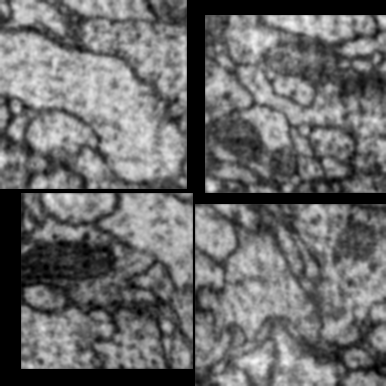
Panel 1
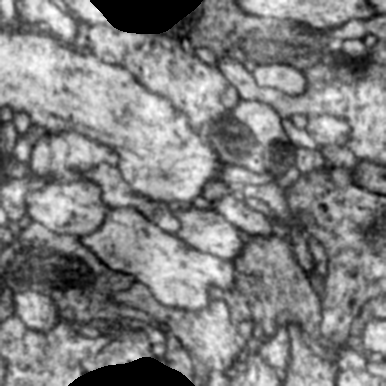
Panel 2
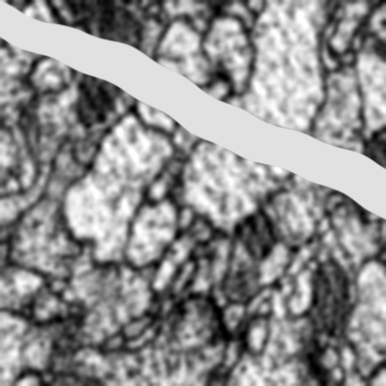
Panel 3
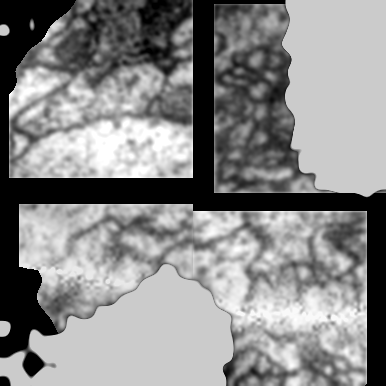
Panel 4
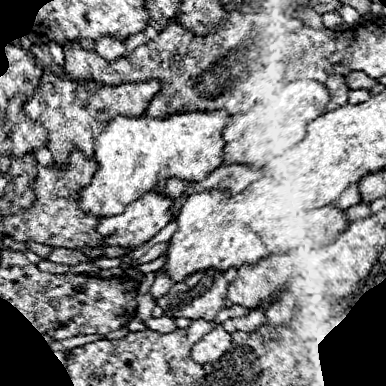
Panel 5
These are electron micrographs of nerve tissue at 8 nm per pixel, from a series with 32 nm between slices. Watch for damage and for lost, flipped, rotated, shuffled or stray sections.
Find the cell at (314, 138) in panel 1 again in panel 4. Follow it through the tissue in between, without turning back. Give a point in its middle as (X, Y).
(257, 61)

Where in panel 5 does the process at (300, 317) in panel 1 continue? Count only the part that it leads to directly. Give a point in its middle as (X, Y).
(55, 220)

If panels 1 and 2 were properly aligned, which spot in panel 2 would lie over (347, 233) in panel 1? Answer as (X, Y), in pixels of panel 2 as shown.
(357, 221)

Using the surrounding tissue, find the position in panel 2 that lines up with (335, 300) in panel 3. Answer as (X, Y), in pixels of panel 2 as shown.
(287, 38)

